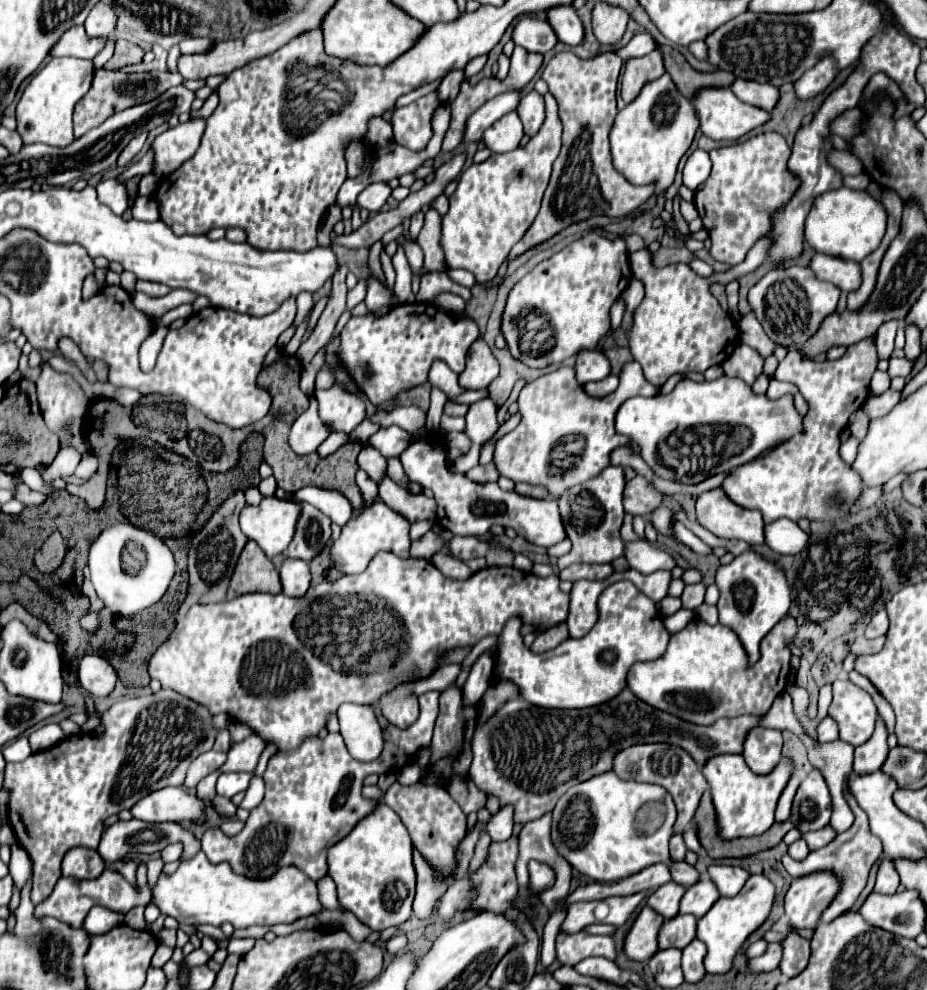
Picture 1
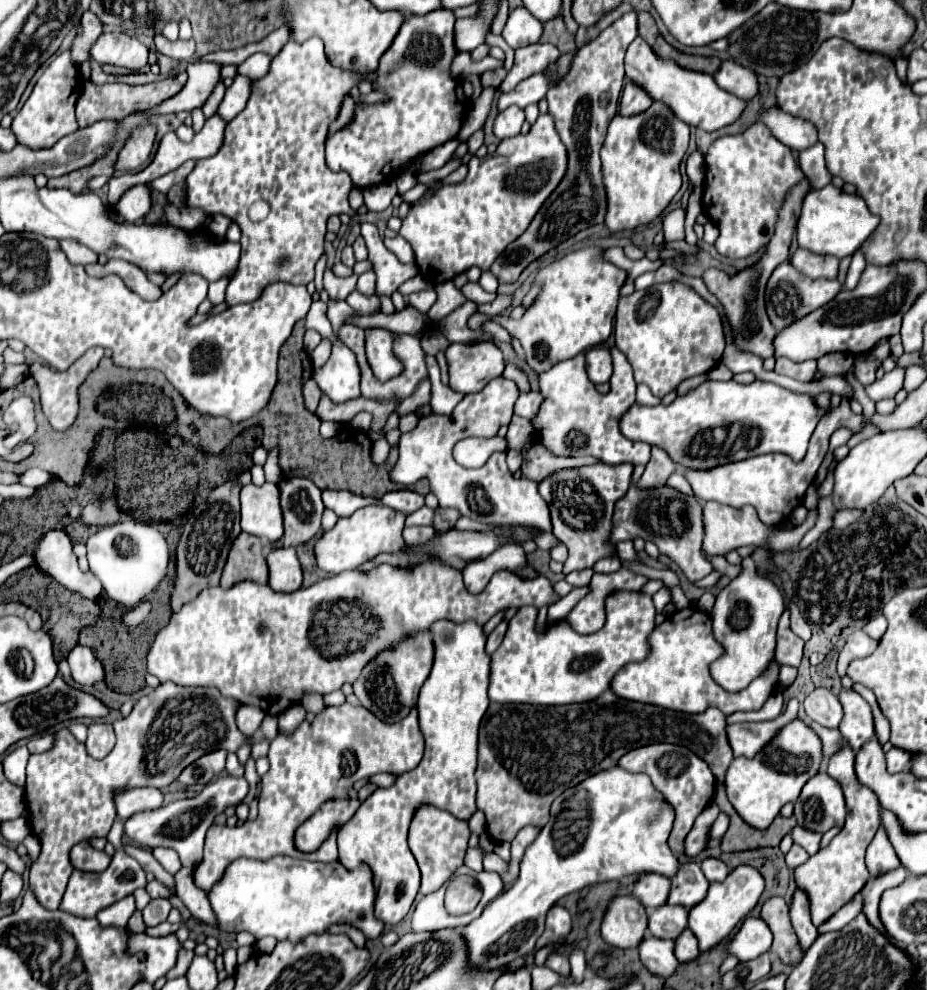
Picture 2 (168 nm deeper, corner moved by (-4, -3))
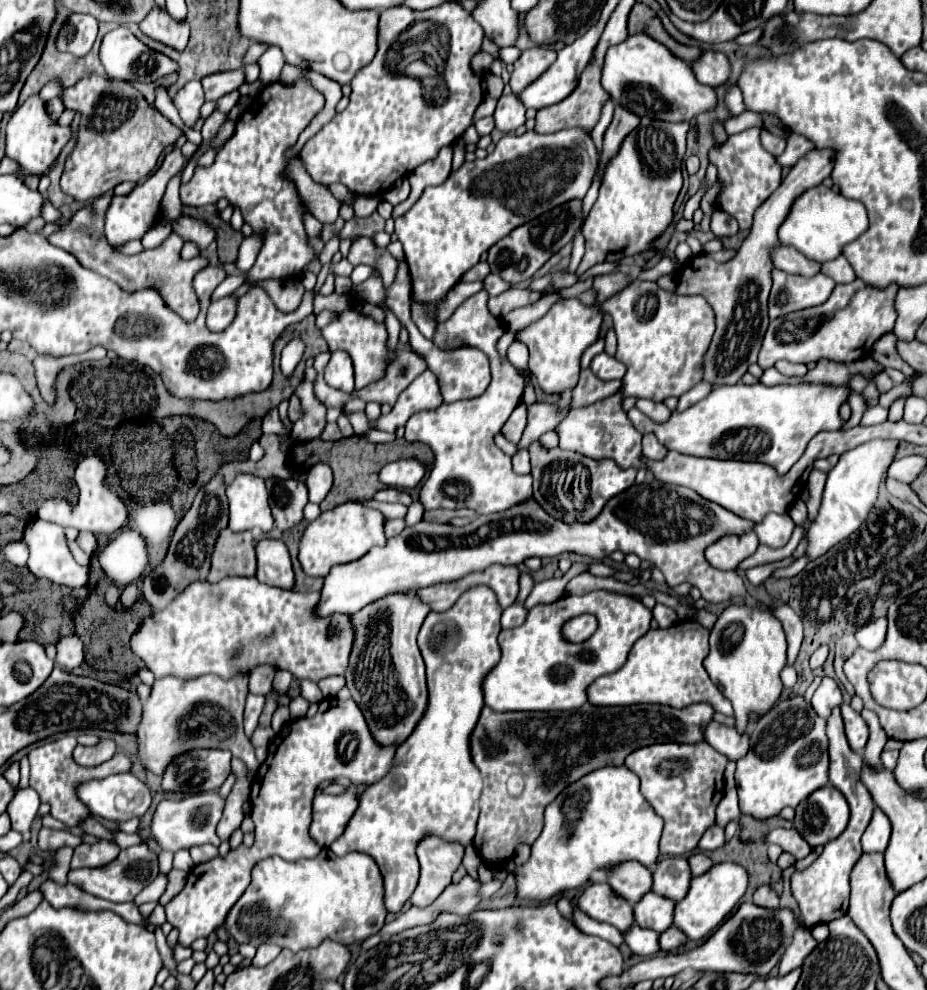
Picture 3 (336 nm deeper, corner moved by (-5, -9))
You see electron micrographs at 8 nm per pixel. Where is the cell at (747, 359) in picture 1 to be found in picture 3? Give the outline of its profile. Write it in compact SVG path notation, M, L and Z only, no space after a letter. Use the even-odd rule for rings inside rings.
M699 382L687 396L683 396L683 398L679 398L679 404L677 404L677 410L685 410L685 408L689 408L689 406L693 406L693 404L697 404L699 400L703 400L711 390L713 390L715 386L711 384L711 382Z

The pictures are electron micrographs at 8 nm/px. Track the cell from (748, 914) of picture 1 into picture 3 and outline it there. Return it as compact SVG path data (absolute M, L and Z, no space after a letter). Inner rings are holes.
M731 862L715 864L711 872L695 876L691 880L691 892L675 906L675 926L683 930L689 940L695 942L707 940L719 928L719 924L723 924L735 912L735 908L739 906L741 898L747 892L747 886L749 886L749 876L743 866Z

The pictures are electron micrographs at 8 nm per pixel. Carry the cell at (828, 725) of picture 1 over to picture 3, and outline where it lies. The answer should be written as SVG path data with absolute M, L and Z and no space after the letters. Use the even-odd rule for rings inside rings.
M823 676L819 688L815 690L811 698L811 706L817 712L817 716L823 716L825 720L831 716L831 710L841 704L841 690L833 678Z

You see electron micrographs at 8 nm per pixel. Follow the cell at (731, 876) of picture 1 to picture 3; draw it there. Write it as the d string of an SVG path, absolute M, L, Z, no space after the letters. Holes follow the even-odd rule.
M693 854L693 856L689 858L689 864L691 864L691 872L693 872L693 876L701 876L701 874L705 874L705 872L709 872L711 866L713 866L711 858L707 858L705 854Z

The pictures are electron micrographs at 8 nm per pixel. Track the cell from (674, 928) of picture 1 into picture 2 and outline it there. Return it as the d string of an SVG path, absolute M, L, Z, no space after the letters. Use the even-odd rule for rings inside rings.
M658 906L648 914L648 930L652 936L676 940L678 934L686 928L688 910L684 906Z

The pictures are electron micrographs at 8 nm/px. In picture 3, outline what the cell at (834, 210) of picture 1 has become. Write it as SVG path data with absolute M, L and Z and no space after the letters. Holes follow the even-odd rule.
M821 184L803 192L803 196L795 200L785 224L779 228L779 240L785 246L795 246L799 252L815 262L829 262L839 258L845 244L859 238L863 232L867 232L867 228L869 220L861 202L849 200Z

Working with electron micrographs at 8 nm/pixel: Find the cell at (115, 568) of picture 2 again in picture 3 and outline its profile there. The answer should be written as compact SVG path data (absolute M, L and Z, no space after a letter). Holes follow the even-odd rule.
M123 528L119 534L115 534L115 538L111 538L105 544L99 544L99 540L91 534L91 532L81 532L77 538L77 544L81 546L81 550L93 558L99 560L101 570L105 572L105 576L111 580L111 584L115 584L119 590L123 590L125 586L137 582L139 578L145 576L147 568L149 568L149 554L147 554L147 540L129 528Z

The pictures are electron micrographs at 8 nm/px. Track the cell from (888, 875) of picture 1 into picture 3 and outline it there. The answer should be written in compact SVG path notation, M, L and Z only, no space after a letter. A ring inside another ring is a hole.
M875 808L871 824L867 826L867 832L861 838L863 852L865 854L877 854L877 852L885 854L889 846L889 838L891 838L891 822L879 808Z

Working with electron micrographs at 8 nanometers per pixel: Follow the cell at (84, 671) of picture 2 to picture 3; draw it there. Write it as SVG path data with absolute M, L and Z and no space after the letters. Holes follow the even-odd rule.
M67 636L57 642L57 664L61 666L61 670L73 672L81 668L83 662L85 662L83 642L77 636Z

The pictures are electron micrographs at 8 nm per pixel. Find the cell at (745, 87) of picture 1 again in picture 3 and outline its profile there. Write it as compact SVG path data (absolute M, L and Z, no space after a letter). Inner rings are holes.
M705 52L699 58L699 64L693 64L693 72L701 84L717 88L729 82L731 64L721 52Z

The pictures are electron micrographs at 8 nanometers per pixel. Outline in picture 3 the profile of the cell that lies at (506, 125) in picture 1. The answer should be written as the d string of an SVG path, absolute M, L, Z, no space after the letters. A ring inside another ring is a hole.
M517 94L501 96L493 118L495 118L495 128L505 134L515 132L519 126L523 126L525 124L525 108L523 108L523 104L519 104Z

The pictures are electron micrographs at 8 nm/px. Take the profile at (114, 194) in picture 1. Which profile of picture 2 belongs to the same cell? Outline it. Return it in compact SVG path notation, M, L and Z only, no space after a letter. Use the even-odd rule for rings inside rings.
M134 186L130 188L118 202L116 212L120 212L128 222L136 222L144 218L152 208L150 186Z

